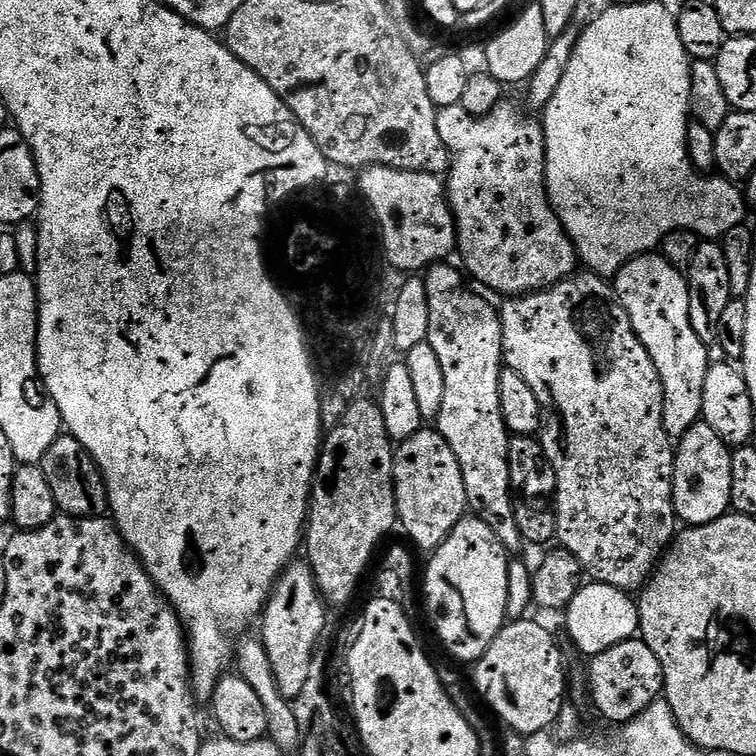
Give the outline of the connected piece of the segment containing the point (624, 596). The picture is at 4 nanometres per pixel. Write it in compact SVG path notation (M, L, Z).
M595 582L585 583L578 594L574 594L566 610L568 636L584 658L602 654L602 650L610 650L610 646L618 646L639 633L640 610L637 601L628 596L631 595L625 589Z

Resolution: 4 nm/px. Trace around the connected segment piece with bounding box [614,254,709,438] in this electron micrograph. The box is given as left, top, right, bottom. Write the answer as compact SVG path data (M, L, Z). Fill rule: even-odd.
M645 254L628 260L614 277L616 296L630 314L630 326L638 334L654 370L662 382L666 434L679 438L701 419L702 390L707 370L707 344L703 344L690 326L690 290L687 275L661 254Z

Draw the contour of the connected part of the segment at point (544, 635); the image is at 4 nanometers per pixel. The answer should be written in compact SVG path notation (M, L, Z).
M532 618L505 623L494 642L490 642L486 654L475 661L474 668L479 699L484 699L500 715L506 727L521 732L521 737L548 732L566 706L564 656L555 638Z

